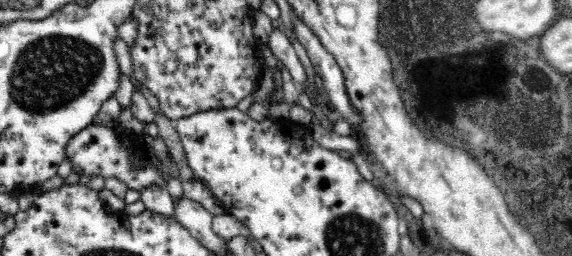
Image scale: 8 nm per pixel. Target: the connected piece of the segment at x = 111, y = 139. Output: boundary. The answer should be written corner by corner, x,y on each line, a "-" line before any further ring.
95,119
76,133
65,148
64,160
72,164
72,172
90,176
90,179
100,176
104,181
110,177
116,177
124,182
127,189
142,193
150,186
158,187
158,190
167,190
167,179
159,168
152,164
150,155
144,149
141,150
139,136
130,133
124,127
118,125
110,127
97,123

